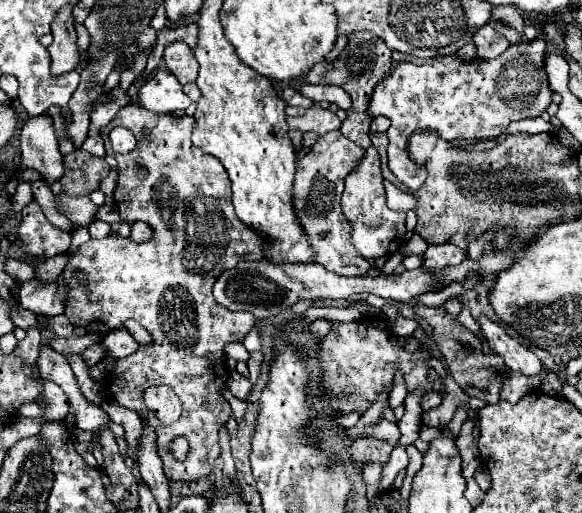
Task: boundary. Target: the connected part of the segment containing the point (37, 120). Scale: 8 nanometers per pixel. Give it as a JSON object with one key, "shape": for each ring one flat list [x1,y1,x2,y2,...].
{"shape":[[43,112,29,116,21,128,21,170,35,168,47,184,63,176,63,156,53,130,53,118]]}

